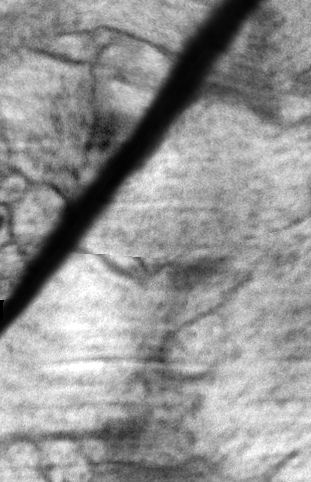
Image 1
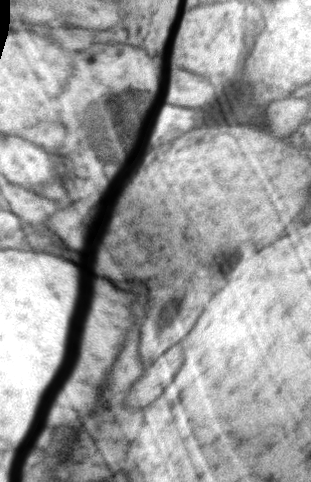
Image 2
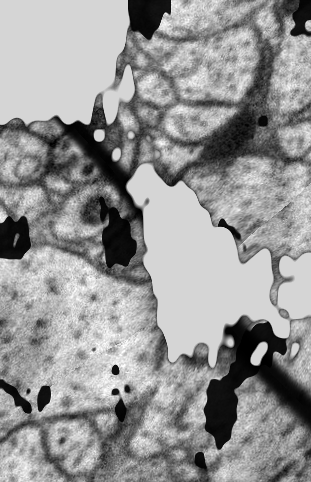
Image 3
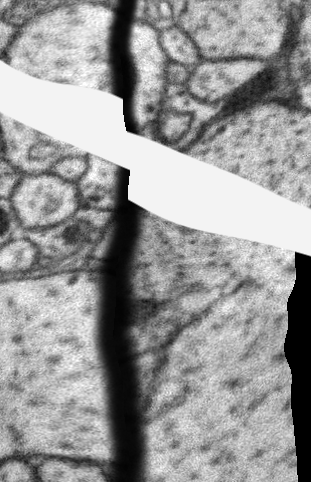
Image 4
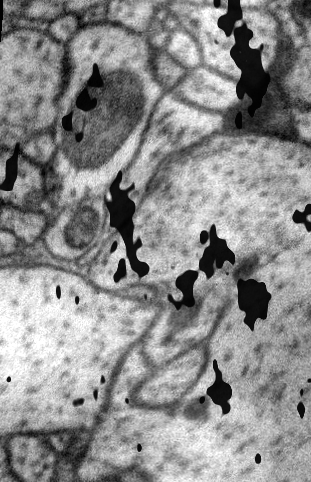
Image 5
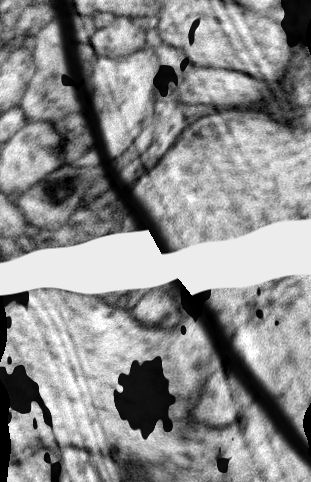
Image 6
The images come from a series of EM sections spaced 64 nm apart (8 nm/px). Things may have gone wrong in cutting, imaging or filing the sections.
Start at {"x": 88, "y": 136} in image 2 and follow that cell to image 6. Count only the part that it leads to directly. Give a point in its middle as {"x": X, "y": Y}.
{"x": 125, "y": 94}

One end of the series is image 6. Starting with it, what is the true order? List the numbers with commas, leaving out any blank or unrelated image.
6, 1, 4, 3, 5, 2

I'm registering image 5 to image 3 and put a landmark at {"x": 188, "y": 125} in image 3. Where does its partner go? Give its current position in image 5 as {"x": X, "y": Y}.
{"x": 217, "y": 94}

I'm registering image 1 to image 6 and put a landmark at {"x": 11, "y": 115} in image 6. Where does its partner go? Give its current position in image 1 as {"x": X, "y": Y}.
{"x": 15, "y": 178}

